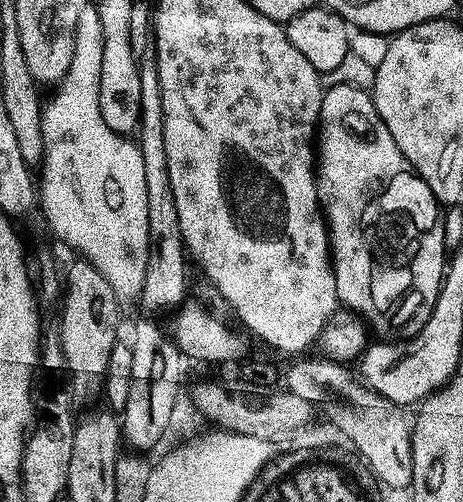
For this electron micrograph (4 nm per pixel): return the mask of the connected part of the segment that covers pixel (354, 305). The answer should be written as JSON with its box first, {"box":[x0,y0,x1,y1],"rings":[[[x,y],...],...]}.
{"box":[317,86,447,334],"rings":[[[330,86],[326,89],[323,108],[321,109],[321,125],[319,127],[317,197],[321,199],[321,208],[327,219],[331,235],[331,261],[333,263],[333,272],[337,276],[337,301],[346,311],[360,316],[374,331],[377,329],[381,334],[389,334],[392,330],[401,330],[408,322],[415,321],[417,313],[424,306],[426,309],[432,308],[436,304],[447,273],[443,210],[438,205],[438,200],[431,192],[428,184],[417,177],[417,171],[405,159],[399,144],[395,144],[395,136],[391,136],[391,128],[387,128],[387,124],[383,124],[383,116],[379,116],[379,112],[375,108],[372,93],[360,90],[355,86]]]}

